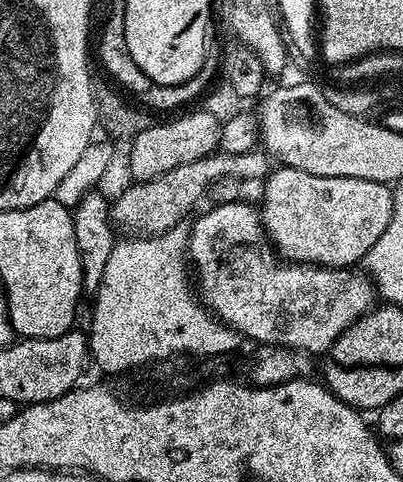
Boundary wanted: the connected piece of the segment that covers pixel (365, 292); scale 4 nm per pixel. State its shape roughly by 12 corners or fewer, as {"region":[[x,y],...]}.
{"region":[[260,211],[190,223],[197,294],[244,339],[312,356],[377,302],[358,269],[280,260]]}

